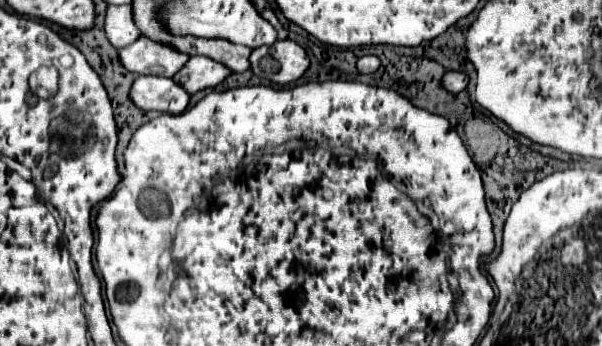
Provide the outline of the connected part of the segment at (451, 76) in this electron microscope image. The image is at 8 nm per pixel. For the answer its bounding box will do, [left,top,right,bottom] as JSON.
[443,72,469,94]

